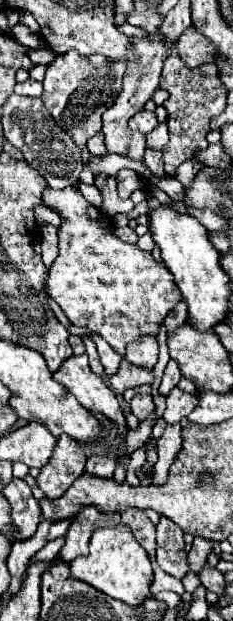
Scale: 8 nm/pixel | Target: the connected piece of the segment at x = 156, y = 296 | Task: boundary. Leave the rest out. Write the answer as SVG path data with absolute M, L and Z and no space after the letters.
M71 186L63 190L47 188L43 194L43 202L57 210L63 218L63 224L59 228L59 256L49 270L47 292L63 308L69 322L73 326L87 328L91 334L99 334L121 356L125 356L125 346L137 340L139 334L157 336L161 322L165 320L169 310L173 310L173 306L181 300L181 292L173 282L173 274L163 264L159 264L151 256L151 252L143 252L135 244L121 242L113 234L109 218L91 204L87 204L87 200Z

